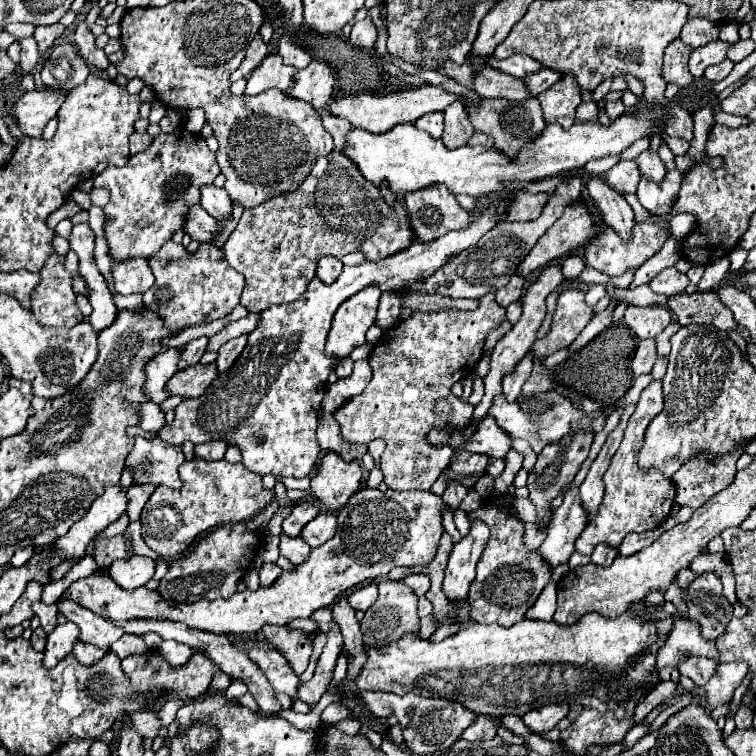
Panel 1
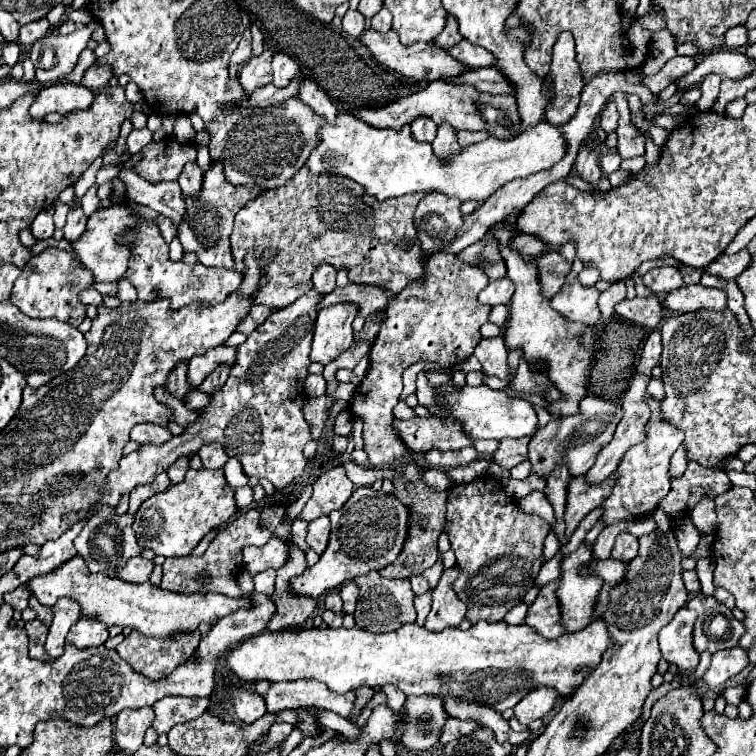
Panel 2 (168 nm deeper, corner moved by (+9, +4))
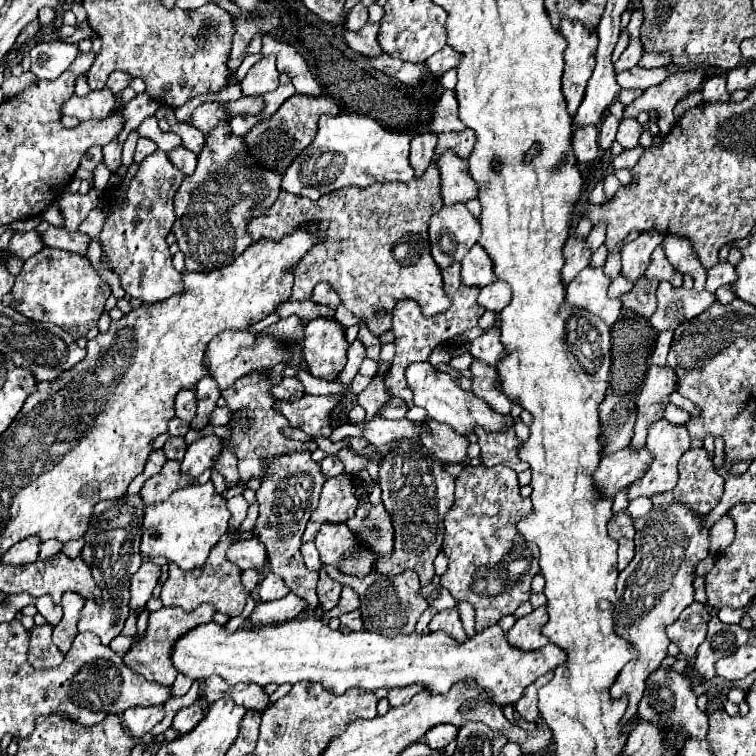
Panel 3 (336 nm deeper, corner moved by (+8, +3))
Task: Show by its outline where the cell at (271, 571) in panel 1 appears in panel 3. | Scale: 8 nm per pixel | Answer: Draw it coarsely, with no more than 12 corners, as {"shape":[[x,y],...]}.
{"shape":[[269,573],[259,583],[261,601],[283,599],[289,593],[281,577]]}

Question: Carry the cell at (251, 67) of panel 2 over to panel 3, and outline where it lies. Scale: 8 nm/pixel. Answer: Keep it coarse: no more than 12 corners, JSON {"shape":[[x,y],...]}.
{"shape":[[273,55],[255,63],[241,81],[243,95],[279,87]]}

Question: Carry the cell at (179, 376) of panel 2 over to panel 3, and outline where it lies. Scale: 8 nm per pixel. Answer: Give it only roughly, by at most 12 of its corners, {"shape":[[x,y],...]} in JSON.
{"shape":[[195,391],[175,397],[175,415],[191,421],[197,411]]}

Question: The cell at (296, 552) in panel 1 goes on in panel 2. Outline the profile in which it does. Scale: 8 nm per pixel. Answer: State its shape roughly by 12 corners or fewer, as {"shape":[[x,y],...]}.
{"shape":[[280,538],[244,548],[244,566],[256,572],[286,564],[290,546]]}

